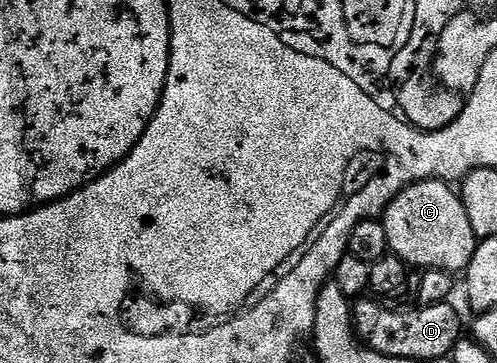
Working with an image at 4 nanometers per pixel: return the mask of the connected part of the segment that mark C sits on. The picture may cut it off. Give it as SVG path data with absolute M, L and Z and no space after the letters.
M425 179L405 187L386 206L381 221L388 233L390 251L399 255L406 262L407 268L462 273L472 261L480 240L472 233L472 224L468 221L468 213L464 213L461 194L450 187L453 186L445 179Z

